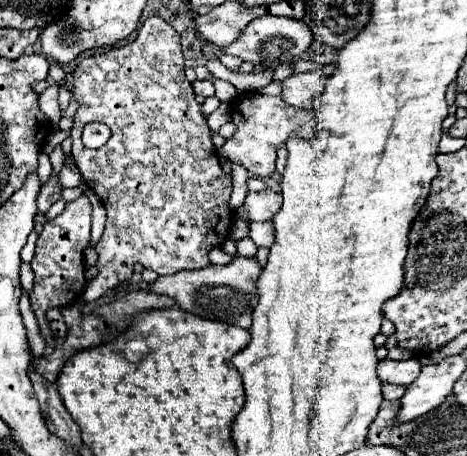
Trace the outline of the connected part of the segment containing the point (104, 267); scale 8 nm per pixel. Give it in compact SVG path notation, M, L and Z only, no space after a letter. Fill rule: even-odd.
M148 17L132 43L86 57L78 63L74 71L74 99L80 101L80 107L74 115L72 155L86 185L102 199L108 211L104 235L94 247L98 253L98 277L86 285L84 301L96 301L106 291L130 279L134 263L142 263L158 275L208 267L210 249L224 243L234 219L228 207L232 179L220 167L210 139L210 127L200 113L192 85L184 77L178 33L164 19ZM92 121L106 123L112 129L112 137L100 149L86 149L80 139L84 125Z

